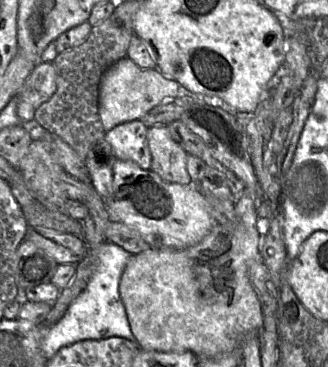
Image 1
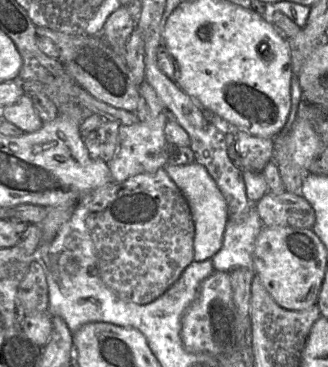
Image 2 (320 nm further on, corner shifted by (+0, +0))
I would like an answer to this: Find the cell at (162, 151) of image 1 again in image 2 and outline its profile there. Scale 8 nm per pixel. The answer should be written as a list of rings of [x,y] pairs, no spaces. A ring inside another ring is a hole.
[[[164,167],[94,190],[86,225],[96,250],[99,276],[124,301],[138,305],[155,301],[194,260],[191,210]]]

